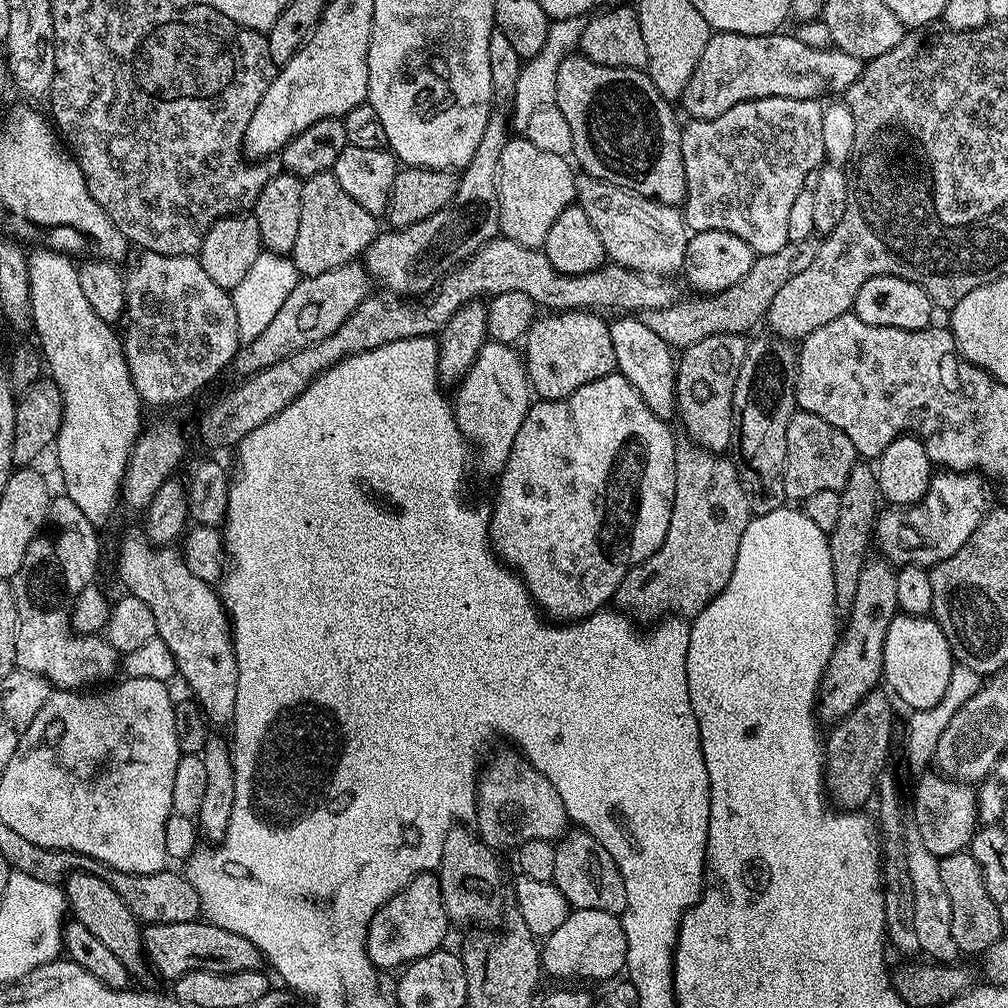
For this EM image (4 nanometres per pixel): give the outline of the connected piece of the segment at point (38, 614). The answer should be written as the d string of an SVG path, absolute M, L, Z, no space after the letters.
M53 495L48 503L48 519L34 542L30 542L22 570L11 579L18 606L17 669L44 676L60 690L84 690L87 684L96 684L118 672L118 654L107 639L96 634L77 634L72 626L71 611L65 607L97 579L100 540L96 532L97 525L89 522L68 495Z

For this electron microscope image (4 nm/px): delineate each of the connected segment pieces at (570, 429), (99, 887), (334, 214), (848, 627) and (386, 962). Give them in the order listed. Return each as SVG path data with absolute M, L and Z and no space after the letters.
M613 374L603 376L594 382L586 382L586 386L578 386L574 394L561 400L540 400L528 409L526 418L518 430L518 438L514 438L514 446L510 446L510 458L506 458L506 466L500 471L496 488L496 501L491 501L488 517L488 536L492 540L492 549L507 567L511 568L528 588L537 608L556 622L581 620L592 612L601 611L607 600L615 597L622 578L635 564L641 564L650 554L662 546L662 538L666 538L666 530L670 526L672 499L676 485L676 445L677 437L672 437L669 425L659 420L642 402L638 390L630 386L625 376Z
M71 872L62 884L66 897L67 907L72 907L71 919L82 922L95 936L103 942L109 950L126 966L129 977L144 980L150 976L150 965L144 955L144 934L141 921L136 919L135 914L122 902L118 890L110 886L102 878L94 878L94 874L85 872Z
M334 173L307 177L302 183L302 214L298 218L298 238L290 259L301 277L316 276L331 268L351 264L378 235L377 217L371 216L338 183Z
M870 558L862 566L862 575L858 578L858 594L854 594L854 606L846 614L842 631L839 633L836 649L828 659L824 677L820 683L818 697L818 716L821 721L839 722L844 719L868 692L877 691L884 679L884 647L886 646L886 630L890 630L890 622L898 615L898 582L893 565L883 558Z
M435 871L419 872L401 892L396 892L368 924L368 959L377 969L407 966L437 951L448 936L450 921L442 902L440 877Z

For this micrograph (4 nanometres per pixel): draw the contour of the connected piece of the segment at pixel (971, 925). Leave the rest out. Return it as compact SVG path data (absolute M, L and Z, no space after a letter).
M965 850L940 857L940 869L942 886L946 886L946 894L950 894L950 931L954 933L954 942L958 942L958 950L961 954L986 952L995 940L1005 935L1006 928L1000 921L1001 905L986 892L986 882L982 878L978 862L971 851Z

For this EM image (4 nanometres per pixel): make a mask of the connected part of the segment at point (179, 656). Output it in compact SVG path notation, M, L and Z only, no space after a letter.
M143 535L128 536L120 544L120 580L133 596L150 606L156 635L170 646L179 679L188 683L191 695L209 725L231 725L236 691L238 662L232 645L228 613L217 589L190 570L183 555L172 546L157 546Z

